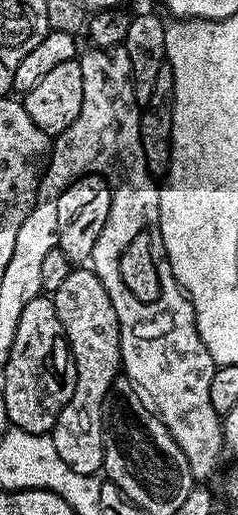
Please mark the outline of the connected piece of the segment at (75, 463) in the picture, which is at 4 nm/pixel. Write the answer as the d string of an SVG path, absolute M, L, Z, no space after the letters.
M90 266L71 267L68 278L64 278L60 290L53 292L52 299L76 366L76 390L72 390L72 398L68 398L54 423L56 454L60 454L76 474L93 476L103 471L102 405L122 367L118 312L112 298L108 298L105 280Z

